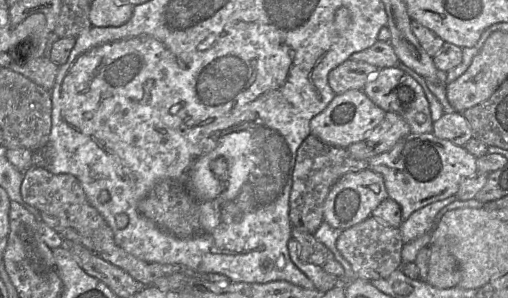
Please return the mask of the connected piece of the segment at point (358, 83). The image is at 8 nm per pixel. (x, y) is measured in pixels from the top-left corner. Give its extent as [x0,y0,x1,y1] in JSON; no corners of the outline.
[328,59,378,95]

